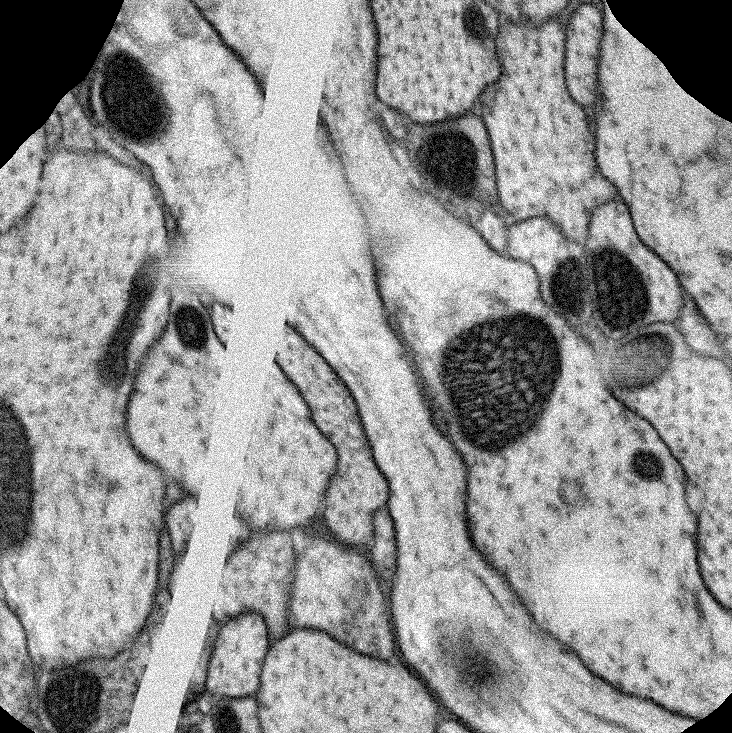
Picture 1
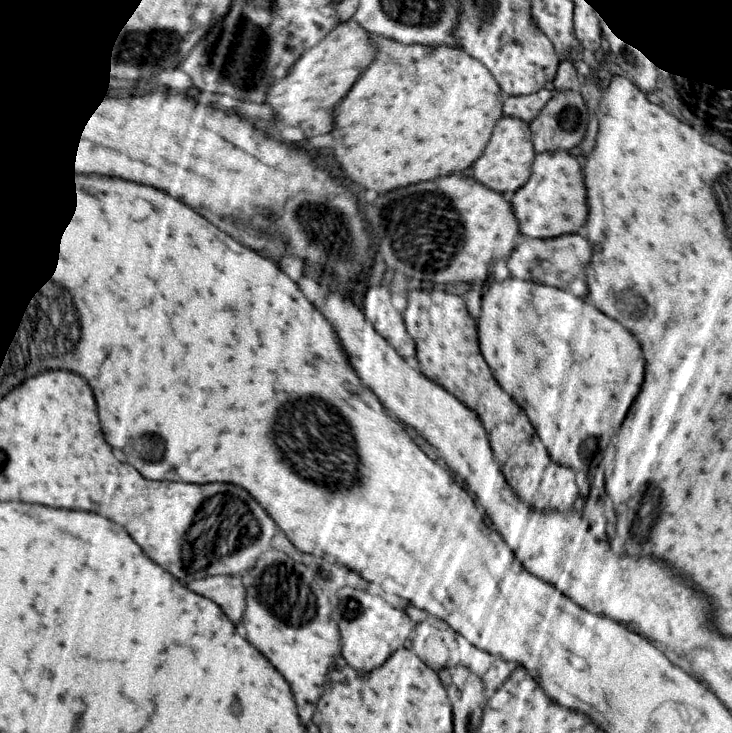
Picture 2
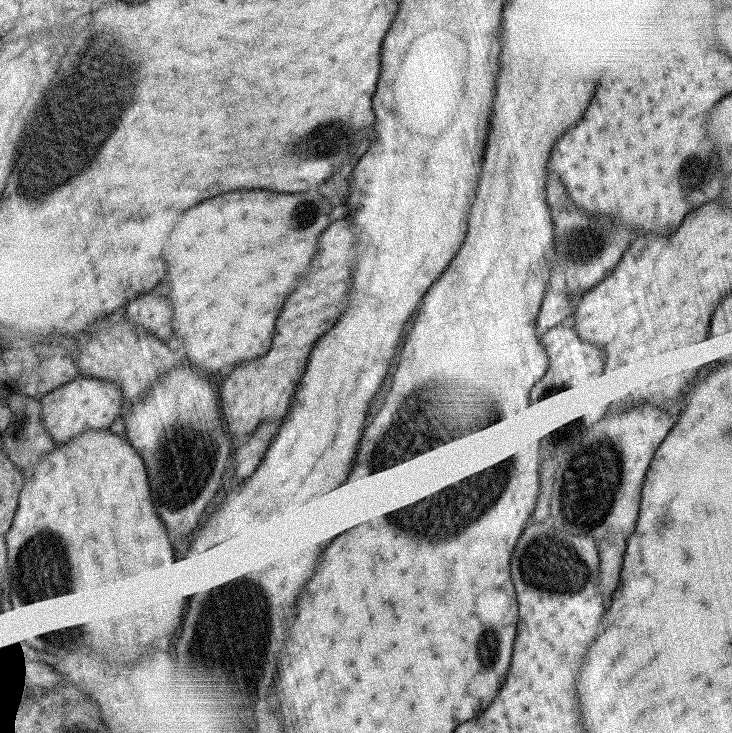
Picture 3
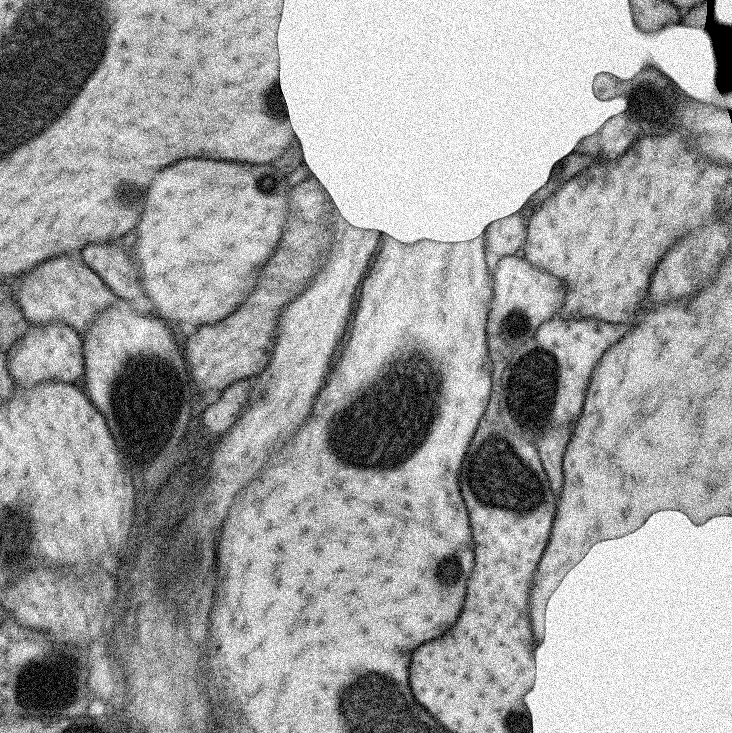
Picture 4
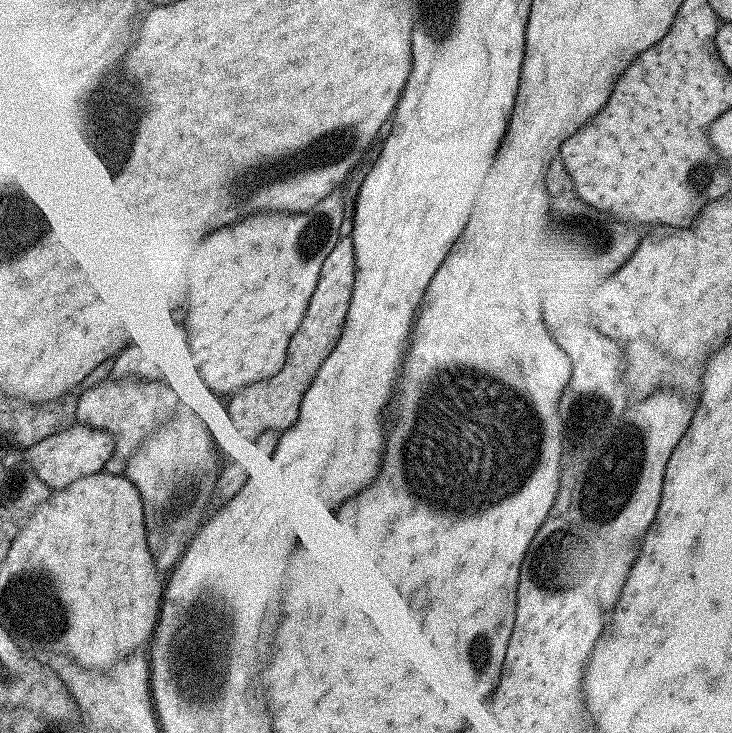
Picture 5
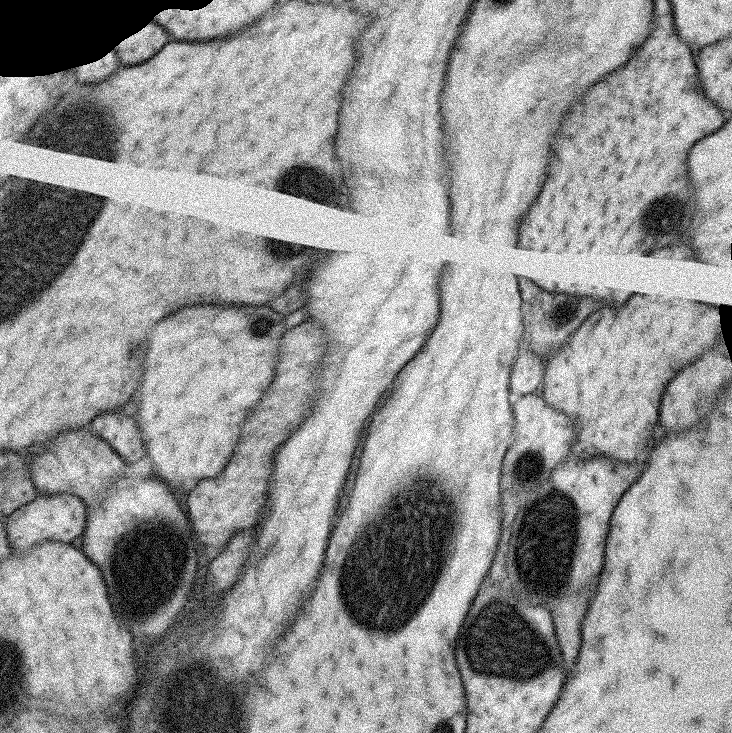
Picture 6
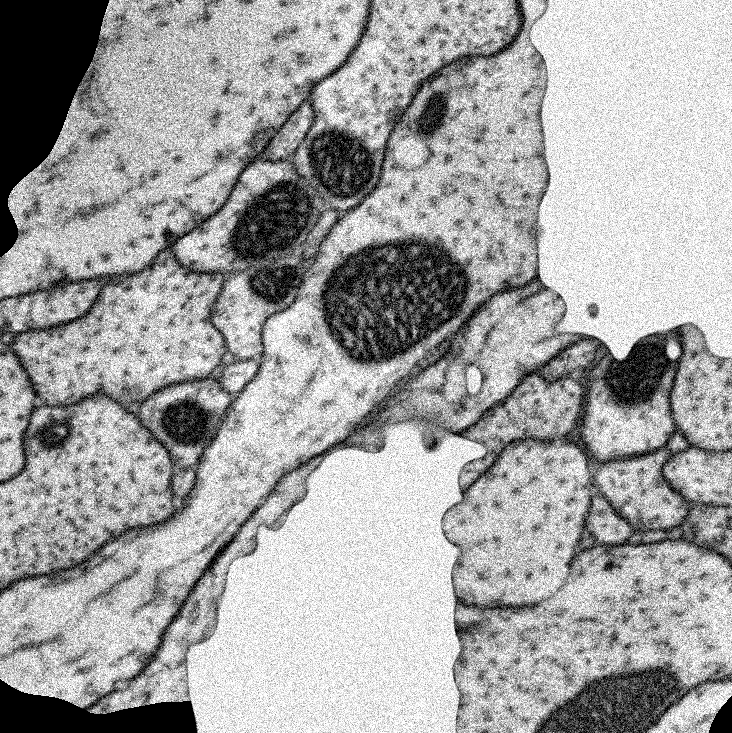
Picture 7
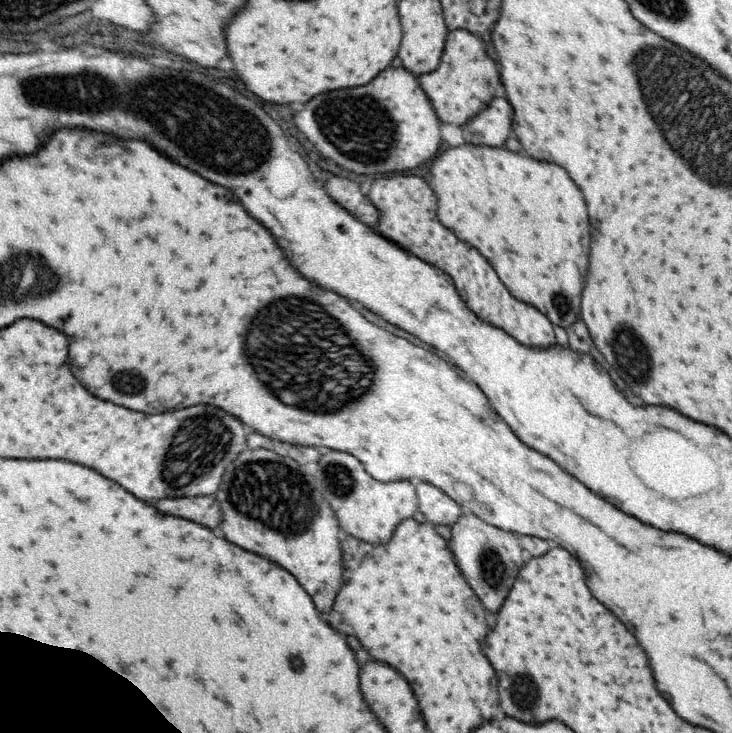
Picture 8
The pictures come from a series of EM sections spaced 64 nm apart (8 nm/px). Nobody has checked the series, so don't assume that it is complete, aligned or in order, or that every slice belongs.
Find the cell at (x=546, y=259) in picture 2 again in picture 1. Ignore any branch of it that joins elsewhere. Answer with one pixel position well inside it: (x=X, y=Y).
(x=189, y=523)

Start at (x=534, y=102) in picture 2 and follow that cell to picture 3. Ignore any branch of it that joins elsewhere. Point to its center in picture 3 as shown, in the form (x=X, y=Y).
(x=25, y=441)

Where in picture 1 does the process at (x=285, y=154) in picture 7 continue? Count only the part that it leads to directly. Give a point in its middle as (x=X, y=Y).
(x=700, y=336)

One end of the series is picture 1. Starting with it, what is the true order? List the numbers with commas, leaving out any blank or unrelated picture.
1, 5, 7, 3, 8, 6, 4, 2

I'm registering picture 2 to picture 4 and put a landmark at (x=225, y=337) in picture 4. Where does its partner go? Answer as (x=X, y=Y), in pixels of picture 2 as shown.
(x=457, y=337)

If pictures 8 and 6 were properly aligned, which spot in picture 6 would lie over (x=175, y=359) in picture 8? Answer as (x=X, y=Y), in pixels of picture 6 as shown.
(x=416, y=698)

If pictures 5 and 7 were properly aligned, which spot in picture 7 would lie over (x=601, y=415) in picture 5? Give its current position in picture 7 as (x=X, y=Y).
(x=263, y=274)

